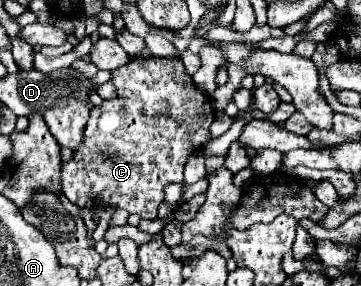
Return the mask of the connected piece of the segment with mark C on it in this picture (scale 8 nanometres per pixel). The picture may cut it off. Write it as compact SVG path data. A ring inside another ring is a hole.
M133 58L129 64L113 70L111 76L119 94L115 100L107 100L91 110L81 148L73 154L73 160L65 162L61 168L63 194L81 208L109 204L125 208L129 214L155 220L157 208L163 202L163 186L183 180L183 166L187 158L211 138L209 126L215 112L209 98L195 86L193 78L183 68L183 62L177 58Z

